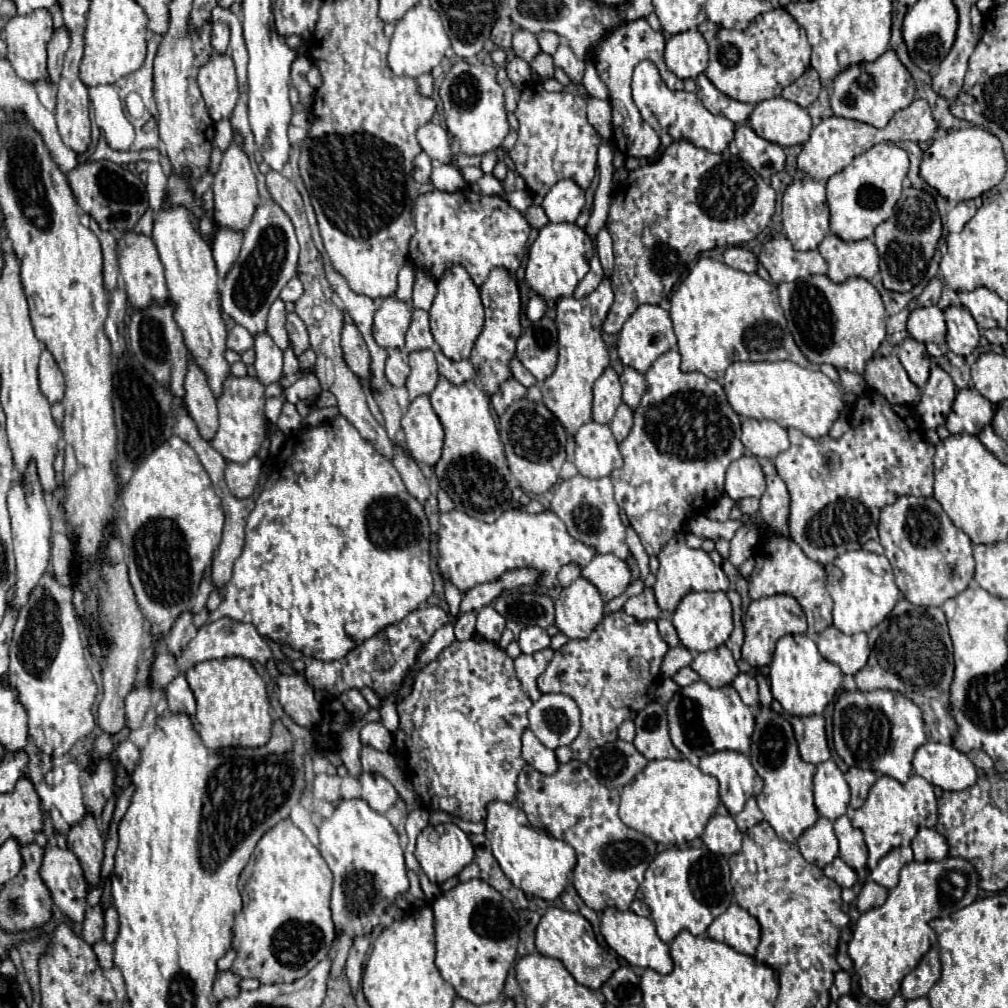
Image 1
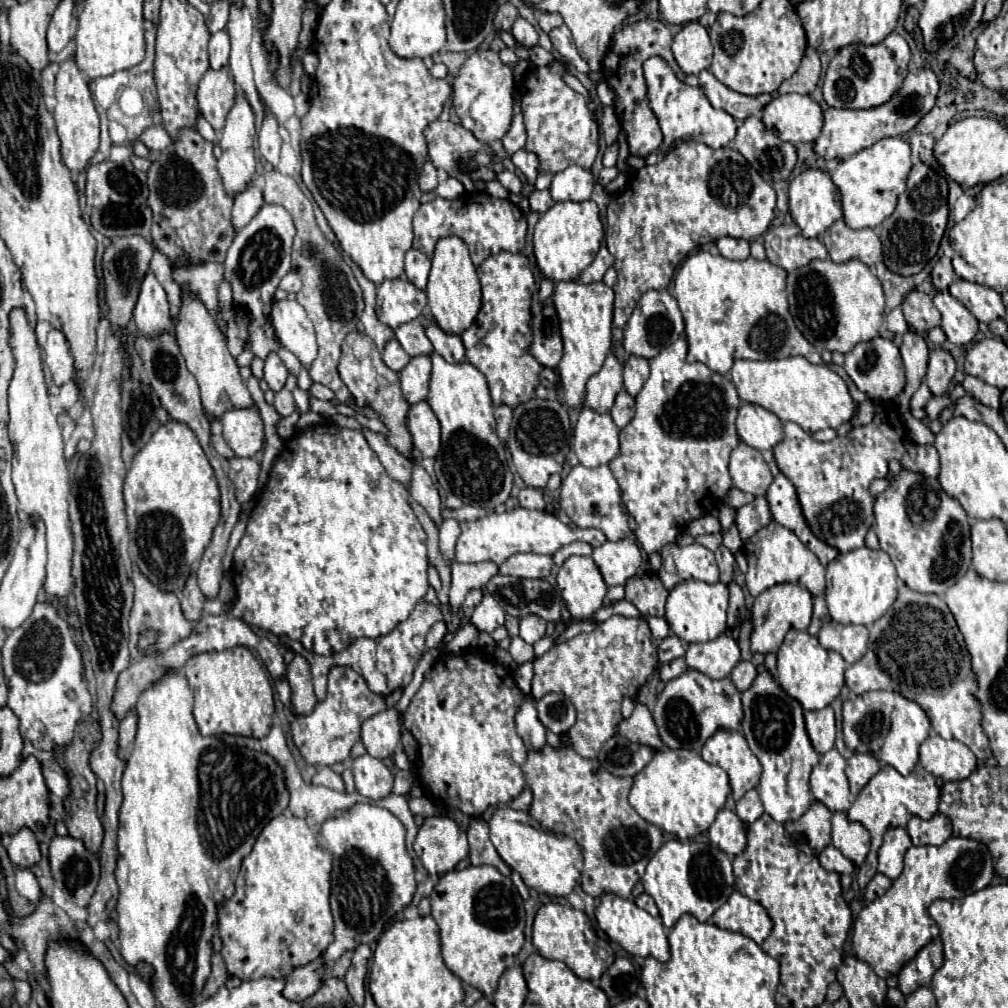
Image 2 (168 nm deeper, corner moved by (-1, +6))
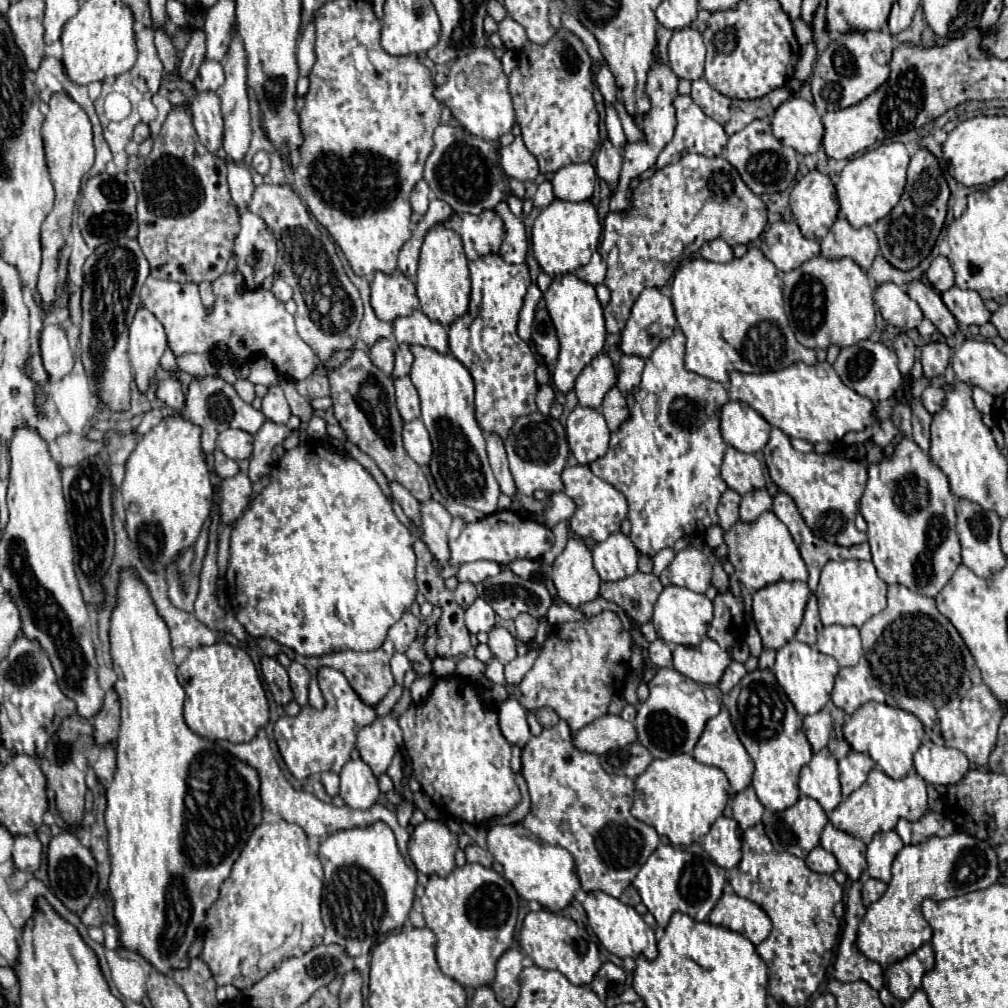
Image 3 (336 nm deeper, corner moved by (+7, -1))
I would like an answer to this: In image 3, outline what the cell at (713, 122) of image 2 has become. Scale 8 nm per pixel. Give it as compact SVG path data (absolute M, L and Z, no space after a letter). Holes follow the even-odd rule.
M677 96L675 98L675 108L677 108L677 128L675 128L675 136L673 140L665 146L657 158L655 169L661 169L671 162L677 162L683 154L687 152L695 152L695 154L703 154L707 158L719 156L721 150L727 144L727 134L723 130L721 124L717 124L715 120L711 120L693 100L691 96Z

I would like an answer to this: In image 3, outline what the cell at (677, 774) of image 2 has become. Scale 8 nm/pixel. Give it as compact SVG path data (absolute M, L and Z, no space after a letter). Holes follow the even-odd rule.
M689 754L653 760L635 780L635 804L631 814L667 836L673 846L689 846L703 838L729 802L729 780L723 770L697 762Z

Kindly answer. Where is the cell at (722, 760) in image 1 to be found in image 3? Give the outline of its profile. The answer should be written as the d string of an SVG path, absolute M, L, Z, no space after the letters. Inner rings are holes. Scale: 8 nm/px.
M725 706L721 708L721 712L719 712L715 718L711 718L711 720L705 724L705 730L703 730L703 734L701 734L701 738L699 738L699 742L697 742L695 750L693 750L693 758L695 758L697 762L701 762L701 764L709 764L709 766L721 768L721 770L727 774L727 778L729 778L731 796L735 796L737 792L741 792L743 788L747 788L747 786L751 784L753 760L751 760L751 756L747 754L747 750L743 748L743 744L741 744L737 732L735 732L735 728L733 728L733 722L731 722L729 712L727 712Z

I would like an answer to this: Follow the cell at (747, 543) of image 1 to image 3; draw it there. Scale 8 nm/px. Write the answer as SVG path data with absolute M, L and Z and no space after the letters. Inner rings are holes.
M759 488L759 490L751 490L743 496L741 500L741 510L739 510L739 516L743 522L751 522L755 520L761 512L765 510L771 510L773 506L773 500L767 492L767 488Z

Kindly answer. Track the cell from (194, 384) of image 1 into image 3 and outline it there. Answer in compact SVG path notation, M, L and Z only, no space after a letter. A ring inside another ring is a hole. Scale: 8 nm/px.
M215 450L215 472L219 478L231 478L239 472L239 466L235 460L229 460L221 450Z

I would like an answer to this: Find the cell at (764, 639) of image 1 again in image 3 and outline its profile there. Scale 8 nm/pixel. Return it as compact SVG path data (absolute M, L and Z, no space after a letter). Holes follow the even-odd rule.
M779 580L753 594L753 620L757 624L757 630L761 634L765 648L777 650L795 636L795 632L803 620L803 612L805 612L809 596L811 596L809 586L805 582L797 582L797 580L795 582Z

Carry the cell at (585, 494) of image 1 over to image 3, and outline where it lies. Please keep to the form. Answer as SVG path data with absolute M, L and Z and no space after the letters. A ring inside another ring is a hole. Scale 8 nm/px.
M571 466L563 470L563 482L565 482L565 494L569 494L575 504L577 504L577 512L571 516L571 530L581 536L581 538L593 538L597 542L607 540L607 536L619 532L621 522L627 516L627 500L625 496L611 486L609 482L597 478L589 466Z

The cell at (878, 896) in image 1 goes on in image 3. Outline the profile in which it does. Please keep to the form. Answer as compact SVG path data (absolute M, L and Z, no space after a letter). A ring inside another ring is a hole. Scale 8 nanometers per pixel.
M867 878L867 882L863 884L863 890L861 890L863 902L865 902L865 904L871 904L871 902L879 900L885 890L887 890L887 884L885 884L885 882L875 880L875 878Z

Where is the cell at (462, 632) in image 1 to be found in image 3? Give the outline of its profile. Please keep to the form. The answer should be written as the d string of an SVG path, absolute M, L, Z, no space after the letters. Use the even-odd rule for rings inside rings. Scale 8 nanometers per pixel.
M459 582L459 586L455 588L455 598L461 604L461 608L469 608L477 598L477 590L471 582Z

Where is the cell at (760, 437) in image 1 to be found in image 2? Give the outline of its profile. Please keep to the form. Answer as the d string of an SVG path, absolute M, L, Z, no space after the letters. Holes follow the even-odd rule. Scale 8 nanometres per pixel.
M741 403L739 415L737 415L737 433L739 439L759 451L773 449L779 441L783 441L783 423L779 421L777 415L771 411L751 405L751 403Z

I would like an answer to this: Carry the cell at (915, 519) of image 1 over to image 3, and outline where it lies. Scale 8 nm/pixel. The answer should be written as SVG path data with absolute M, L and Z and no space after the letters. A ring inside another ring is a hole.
M901 438L891 458L883 458L881 462L871 464L867 474L867 488L861 496L861 514L867 522L869 546L879 578L887 584L903 584L923 596L937 596L937 592L941 592L941 588L961 564L959 538L955 536L957 500L949 490L947 476L911 438Z

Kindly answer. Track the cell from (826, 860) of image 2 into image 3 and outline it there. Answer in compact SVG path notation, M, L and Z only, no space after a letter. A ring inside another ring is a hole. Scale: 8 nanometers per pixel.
M815 846L815 848L807 854L805 862L807 862L807 866L809 866L813 872L819 872L819 874L833 874L833 872L837 872L837 868L839 868L835 856L833 856L831 852L823 850L821 846Z

